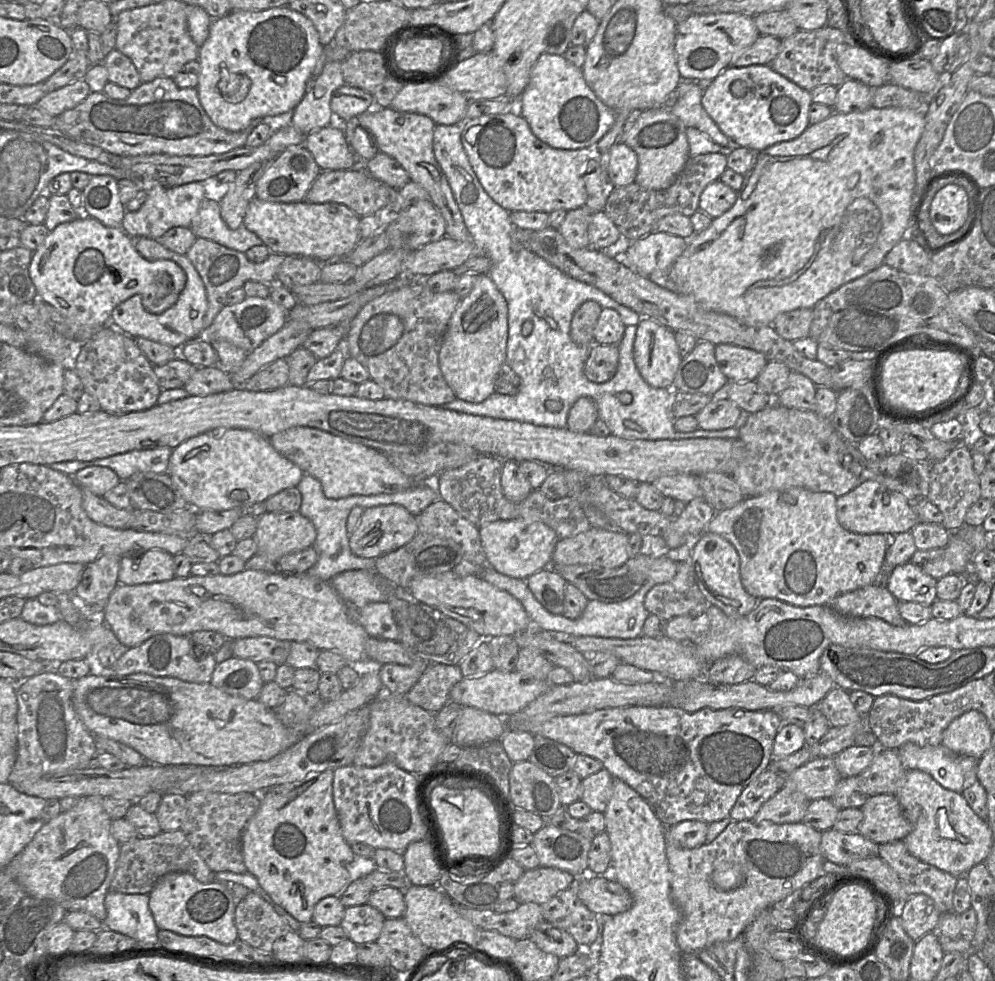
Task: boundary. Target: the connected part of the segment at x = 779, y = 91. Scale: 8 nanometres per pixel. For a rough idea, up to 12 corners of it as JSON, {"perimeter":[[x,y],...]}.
{"perimeter":[[770,65],[728,66],[701,103],[755,153],[810,125],[810,91]]}

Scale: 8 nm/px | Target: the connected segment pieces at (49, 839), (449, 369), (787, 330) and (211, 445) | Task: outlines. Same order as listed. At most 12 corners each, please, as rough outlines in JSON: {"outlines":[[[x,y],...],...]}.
{"outlines":[[[99,796],[6,866],[30,896],[101,922],[120,853]],[[479,274],[438,354],[456,398],[481,403],[506,360],[508,306]],[[812,309],[780,313],[771,325],[791,342],[809,336]],[[247,429],[173,449],[167,474],[196,511],[265,502],[303,471]]]}

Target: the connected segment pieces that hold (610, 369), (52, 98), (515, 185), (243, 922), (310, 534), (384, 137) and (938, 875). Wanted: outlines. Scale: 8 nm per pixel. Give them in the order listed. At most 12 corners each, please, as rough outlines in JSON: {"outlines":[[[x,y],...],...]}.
{"outlines":[[[593,344],[584,366],[591,382],[614,377],[617,345]],[[84,79],[48,92],[35,106],[59,116],[90,94]],[[516,110],[462,122],[506,211],[585,207],[594,148],[552,148]],[[249,892],[234,911],[238,938],[264,953],[286,933],[272,904]],[[266,512],[252,537],[272,559],[313,547],[316,529],[297,512]],[[374,107],[354,117],[428,192],[446,236],[471,240],[433,152],[426,115]],[[903,840],[878,845],[905,898],[926,894],[953,910],[958,877],[910,854]]]}

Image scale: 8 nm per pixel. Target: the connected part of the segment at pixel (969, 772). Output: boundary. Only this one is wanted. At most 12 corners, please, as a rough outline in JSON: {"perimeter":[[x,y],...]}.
{"perimeter":[[907,742],[896,751],[923,771],[962,793],[978,781],[978,760],[943,745]]}

